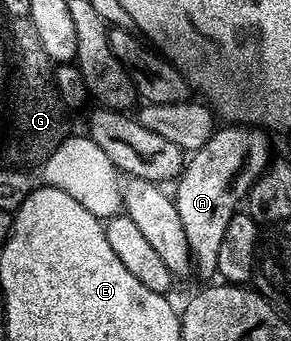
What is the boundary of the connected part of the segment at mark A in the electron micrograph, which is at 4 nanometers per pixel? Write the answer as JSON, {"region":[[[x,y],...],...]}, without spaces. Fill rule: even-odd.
{"region":[[[226,124],[223,127],[223,130],[222,127],[215,129],[204,148],[189,155],[176,179],[178,191],[172,194],[180,212],[180,224],[184,224],[184,236],[188,240],[193,265],[202,274],[213,275],[217,271],[220,244],[224,241],[228,220],[239,213],[254,182],[272,161],[270,142],[261,129],[245,124]]]}

